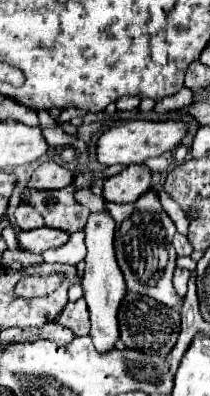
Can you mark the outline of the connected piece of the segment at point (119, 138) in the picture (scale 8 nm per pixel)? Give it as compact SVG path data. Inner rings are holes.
M130 120L130 122L124 122L120 126L110 128L108 132L104 132L100 136L96 156L106 166L112 166L112 164L124 164L124 166L128 166L128 164L142 164L142 162L148 160L144 156L156 158L156 156L162 156L164 152L174 150L176 146L180 146L180 142L186 136L186 132L188 132L188 124L182 122L182 120L164 120L164 122Z

